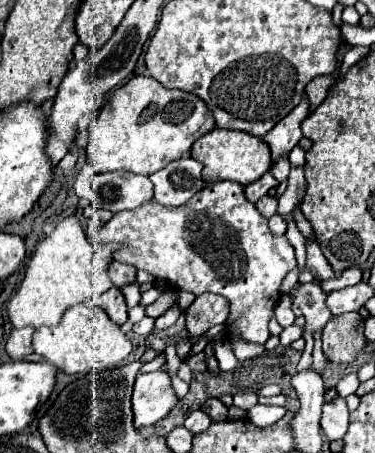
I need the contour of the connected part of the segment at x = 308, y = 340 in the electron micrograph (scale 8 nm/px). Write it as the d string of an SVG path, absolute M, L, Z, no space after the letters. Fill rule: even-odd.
M305 283L291 289L293 293L293 303L301 309L305 317L305 327L303 327L303 339L305 339L305 351L303 357L297 365L297 371L305 371L311 367L311 351L313 351L313 335L315 331L321 331L325 323L331 319L331 311L325 305L325 293L318 283Z

